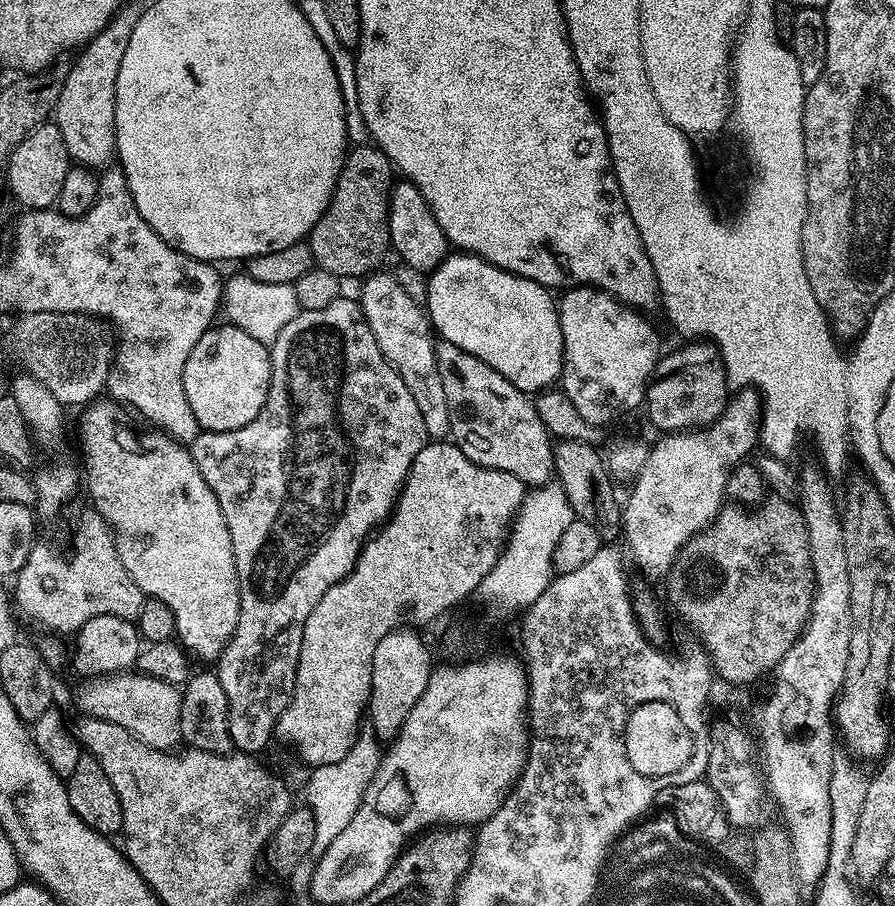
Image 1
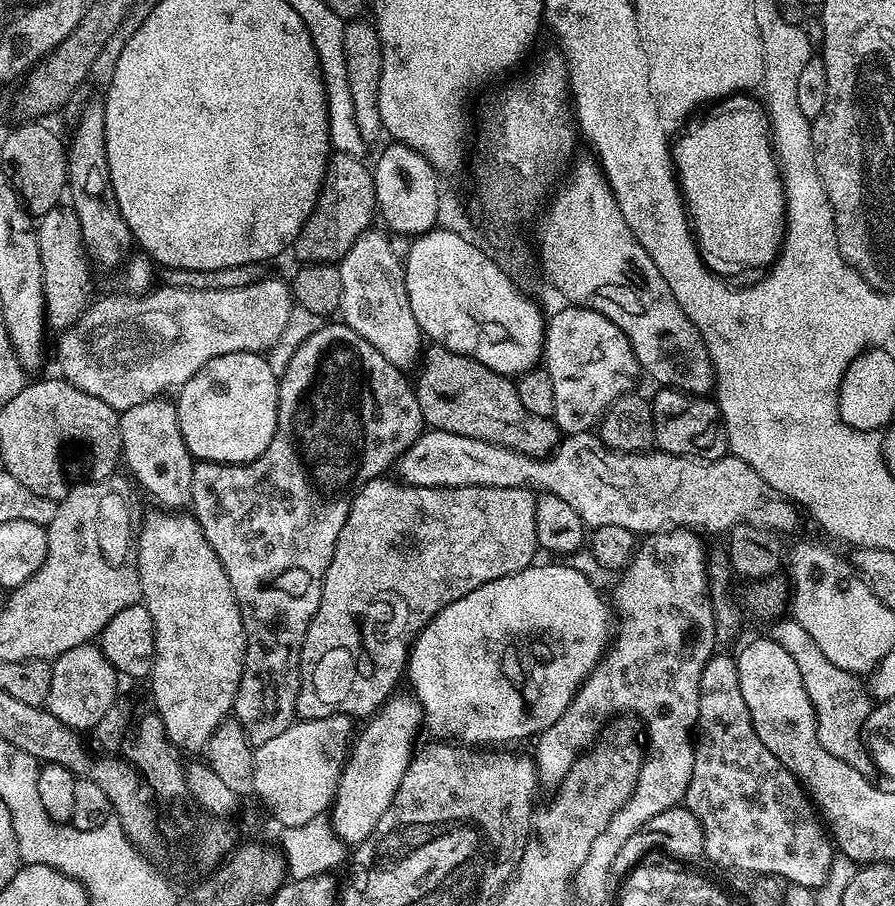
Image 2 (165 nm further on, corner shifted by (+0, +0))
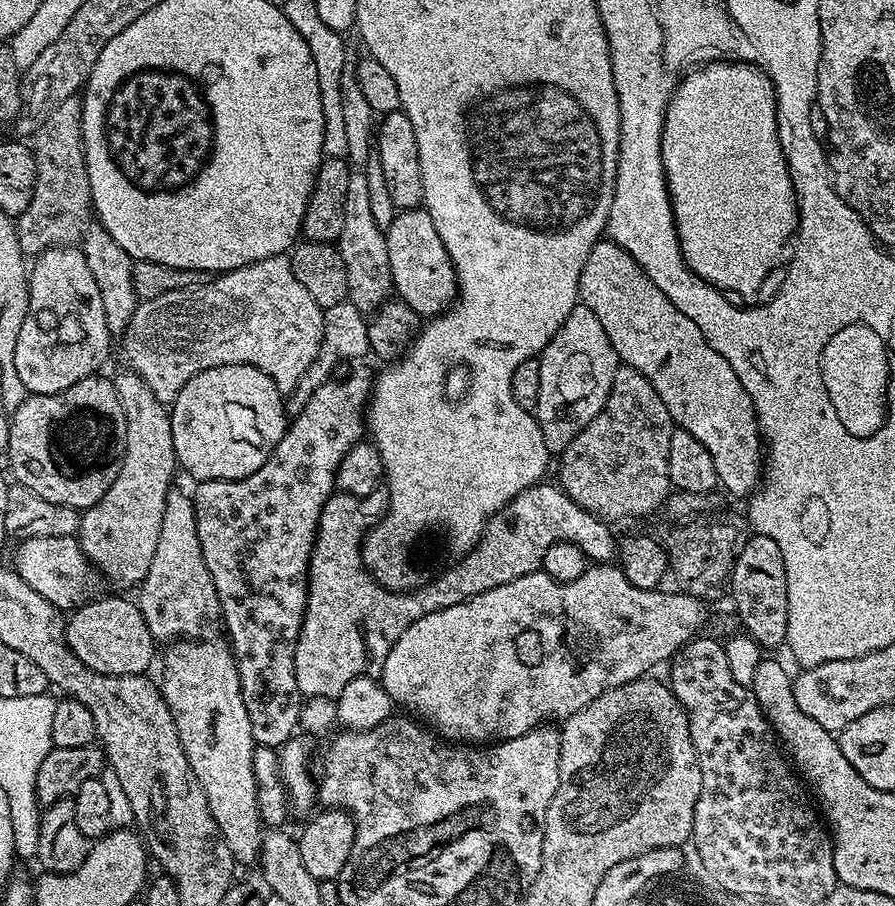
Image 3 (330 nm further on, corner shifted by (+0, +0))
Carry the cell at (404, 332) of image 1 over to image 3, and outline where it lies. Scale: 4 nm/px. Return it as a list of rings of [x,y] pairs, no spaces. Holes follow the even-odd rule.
[[[360,170],[353,171],[350,190],[346,190],[346,214],[338,247],[342,262],[346,262],[348,300],[365,314],[375,313],[376,309],[393,295],[394,289],[386,232],[374,222],[374,214],[370,210],[370,190],[366,190],[366,178]]]

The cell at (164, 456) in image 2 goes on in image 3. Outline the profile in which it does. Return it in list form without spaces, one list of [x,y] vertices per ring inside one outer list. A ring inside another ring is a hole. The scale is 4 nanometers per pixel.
[[[176,491],[168,493],[168,505],[162,514],[162,530],[158,533],[154,559],[150,561],[146,578],[138,585],[142,618],[146,618],[146,626],[157,642],[203,637],[204,627],[211,620],[221,619],[214,578],[210,578],[210,570],[206,570],[206,558],[202,558],[202,546],[196,537],[196,505],[191,495],[183,496]]]

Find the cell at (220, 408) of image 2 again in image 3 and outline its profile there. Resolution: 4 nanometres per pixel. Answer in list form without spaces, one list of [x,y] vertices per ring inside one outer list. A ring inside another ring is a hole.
[[[231,364],[202,370],[171,401],[172,437],[176,451],[176,463],[193,476],[193,481],[201,480],[241,480],[254,474],[270,458],[270,454],[284,437],[290,423],[284,417],[285,397],[278,386],[262,370],[249,364]]]

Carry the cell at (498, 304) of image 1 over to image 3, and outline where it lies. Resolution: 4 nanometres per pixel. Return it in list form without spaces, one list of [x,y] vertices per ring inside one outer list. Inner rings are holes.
[[[423,207],[397,211],[394,222],[386,230],[386,246],[395,295],[422,318],[435,318],[447,312],[458,296],[456,271],[428,211]]]

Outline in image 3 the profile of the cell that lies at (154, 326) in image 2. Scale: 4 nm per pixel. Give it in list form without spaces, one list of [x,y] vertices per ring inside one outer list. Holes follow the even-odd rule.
[[[287,255],[271,256],[233,272],[221,272],[197,288],[183,288],[162,294],[158,298],[140,300],[119,341],[124,360],[131,371],[144,379],[146,386],[160,400],[171,402],[202,370],[231,364],[249,364],[266,374],[278,386],[281,394],[289,394],[300,384],[308,367],[317,363],[324,341],[324,309],[310,298],[310,290],[298,282],[292,273],[292,261]]]

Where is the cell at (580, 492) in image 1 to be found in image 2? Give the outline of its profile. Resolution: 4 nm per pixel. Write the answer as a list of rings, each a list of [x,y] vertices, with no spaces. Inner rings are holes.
[[[429,343],[427,347],[423,349],[422,359],[418,364],[418,369],[419,368],[420,373],[417,374],[416,380],[414,376],[414,387],[416,390],[416,397],[418,398],[418,406],[422,410],[422,418],[424,419],[425,425],[427,425],[429,429],[438,432],[449,432],[450,434],[462,434],[463,436],[469,436],[470,438],[485,440],[491,444],[500,444],[503,448],[514,448],[518,452],[525,452],[527,456],[549,456],[557,445],[559,445],[562,439],[562,433],[558,425],[556,425],[555,419],[547,416],[539,416],[538,414],[530,414],[530,410],[526,410],[526,406],[522,406],[522,398],[518,398],[516,380],[513,379],[513,377],[498,374],[494,370],[490,370],[486,366],[482,366],[482,362],[478,362],[474,358],[463,356],[457,352],[451,352],[450,350],[446,350],[440,344],[434,343]]]

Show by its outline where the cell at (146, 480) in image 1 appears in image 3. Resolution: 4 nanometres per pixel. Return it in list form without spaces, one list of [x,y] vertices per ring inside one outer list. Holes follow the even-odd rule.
[[[181,638],[165,647],[168,649],[164,652],[164,701],[172,711],[190,770],[194,770],[194,778],[198,778],[206,794],[210,814],[214,822],[218,822],[218,830],[222,838],[226,838],[230,854],[237,865],[255,865],[266,831],[258,814],[254,782],[252,755],[257,742],[252,736],[250,718],[242,702],[236,655],[227,639],[207,640],[197,642],[192,638]]]

